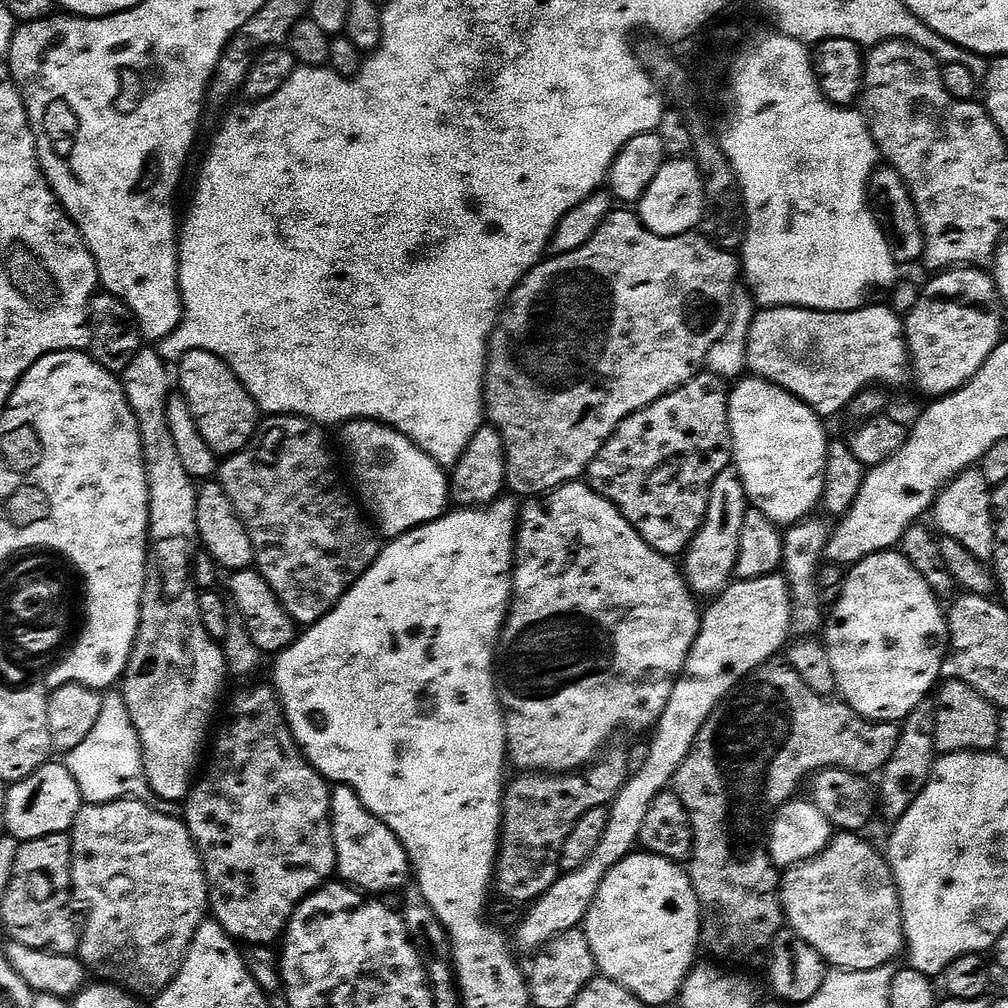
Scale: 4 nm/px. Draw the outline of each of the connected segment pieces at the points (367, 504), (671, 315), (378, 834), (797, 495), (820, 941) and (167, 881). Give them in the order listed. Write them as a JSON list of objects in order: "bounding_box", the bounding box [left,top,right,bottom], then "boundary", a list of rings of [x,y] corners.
[{"bounding_box":[339,420,450,537],"boundary":[[[352,420],[339,432],[359,503],[374,524],[376,519],[375,527],[381,537],[404,536],[445,515],[450,504],[449,477],[415,442],[377,420]]]},{"bounding_box":[486,210,738,498],"boundary":[[[613,210],[609,212],[608,217],[598,226],[598,230],[591,236],[588,241],[578,250],[574,250],[570,254],[562,254],[561,256],[552,254],[543,262],[536,265],[528,271],[527,276],[516,285],[512,295],[508,297],[502,311],[499,313],[496,326],[492,330],[492,339],[488,342],[488,366],[486,369],[486,416],[490,421],[491,427],[500,431],[500,436],[504,440],[504,459],[508,462],[508,475],[506,484],[509,489],[513,488],[517,492],[515,495],[520,498],[539,498],[547,493],[553,492],[555,488],[560,488],[564,484],[575,484],[587,473],[588,468],[592,464],[592,459],[600,453],[605,442],[612,437],[616,427],[636,412],[648,408],[656,400],[661,400],[663,396],[669,396],[675,392],[677,388],[681,388],[683,384],[689,384],[690,381],[705,367],[708,351],[714,346],[714,342],[718,342],[718,338],[722,338],[722,334],[728,329],[730,319],[730,309],[734,303],[734,291],[736,280],[738,284],[738,260],[731,252],[723,252],[721,248],[715,248],[711,242],[704,237],[703,234],[689,234],[686,236],[656,236],[644,227],[640,221],[639,215],[632,210]]]},{"bounding_box":[331,786,410,894],"boundary":[[[336,786],[331,789],[331,794],[332,839],[336,842],[339,875],[349,876],[344,878],[350,881],[351,887],[364,894],[403,889],[410,876],[410,865],[400,839],[377,816],[370,814],[366,806],[362,806],[358,794],[352,788]]]},{"bounding_box":[728,378,830,526],"boundary":[[[744,378],[729,391],[728,425],[730,426],[730,434],[732,435],[732,460],[734,461],[734,471],[736,475],[740,477],[744,492],[748,495],[749,505],[758,509],[762,514],[766,514],[766,518],[770,518],[772,524],[777,526],[791,526],[801,523],[809,519],[809,517],[815,513],[812,512],[815,508],[819,509],[821,507],[824,499],[824,471],[826,470],[826,458],[828,457],[830,436],[824,433],[824,428],[820,424],[823,424],[821,417],[817,416],[807,404],[803,404],[801,400],[797,400],[795,396],[791,396],[789,392],[782,391],[782,389],[776,387],[775,384],[769,384],[767,380]]]},{"bounding_box":[779,833,905,972],"boundary":[[[833,833],[832,840],[827,846],[827,850],[821,852],[815,859],[809,861],[808,866],[797,866],[787,869],[783,875],[779,888],[780,904],[784,911],[785,923],[789,926],[791,933],[799,937],[800,940],[808,944],[824,960],[824,962],[837,971],[861,972],[862,970],[872,970],[884,965],[895,963],[896,958],[905,953],[905,943],[903,934],[903,920],[901,920],[900,895],[897,893],[896,882],[892,876],[892,871],[887,864],[887,859],[880,855],[857,833]]]},{"bounding_box":[70,800,209,998],"boundary":[[[115,800],[110,804],[84,804],[72,823],[70,835],[72,838],[72,892],[88,904],[88,921],[82,924],[82,935],[78,951],[78,959],[89,973],[96,975],[97,981],[123,988],[125,992],[137,997],[155,998],[161,992],[165,992],[170,982],[176,976],[176,971],[184,962],[184,955],[188,947],[192,945],[194,934],[200,929],[200,925],[209,915],[208,880],[204,876],[204,863],[200,860],[200,854],[196,851],[196,841],[188,832],[187,823],[183,819],[175,820],[172,816],[163,816],[151,808],[151,803],[143,800]]]}]

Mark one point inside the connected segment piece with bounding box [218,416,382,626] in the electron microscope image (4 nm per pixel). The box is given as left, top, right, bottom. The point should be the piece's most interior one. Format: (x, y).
(311, 544)

